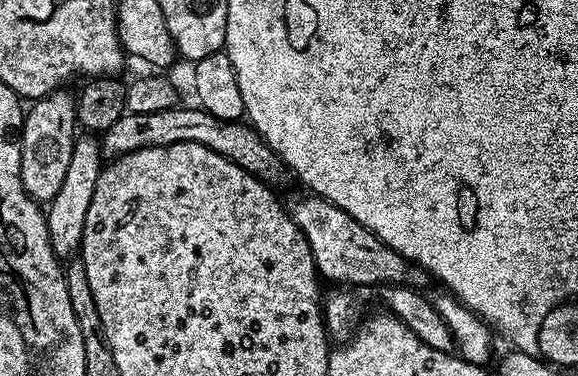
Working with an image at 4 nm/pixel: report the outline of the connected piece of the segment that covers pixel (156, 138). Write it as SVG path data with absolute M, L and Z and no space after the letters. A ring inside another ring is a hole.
M176 107L169 111L152 111L145 115L128 113L126 111L113 123L113 127L104 129L101 134L101 149L108 158L114 159L124 153L132 153L137 149L153 147L154 145L172 145L173 143L201 143L217 155L237 163L247 173L258 177L264 185L280 187L287 180L292 180L293 174L287 164L278 157L265 143L265 139L250 124L242 120L226 121L209 115L209 111L198 107L183 109Z

